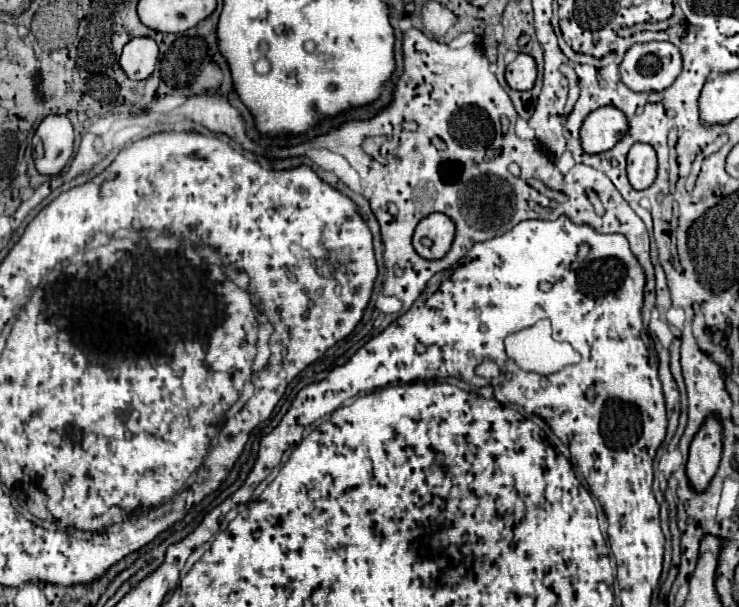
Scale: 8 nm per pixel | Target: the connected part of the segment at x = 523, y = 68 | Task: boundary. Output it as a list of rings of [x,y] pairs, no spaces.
[[[518,54],[514,62],[506,66],[506,80],[514,90],[532,90],[536,82],[536,62],[530,54]]]

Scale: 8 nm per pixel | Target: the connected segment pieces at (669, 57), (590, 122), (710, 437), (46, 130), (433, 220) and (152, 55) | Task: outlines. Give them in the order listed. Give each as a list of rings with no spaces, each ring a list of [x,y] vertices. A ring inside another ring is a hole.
[[[670,42],[634,44],[620,64],[622,82],[634,92],[660,92],[678,78],[680,70],[680,50]]]
[[[602,106],[590,112],[582,124],[582,148],[588,154],[600,154],[616,146],[618,132],[628,130],[628,118],[614,106]]]
[[[710,416],[698,430],[690,444],[690,456],[686,462],[686,476],[696,492],[704,492],[714,478],[722,454],[722,424],[716,416]]]
[[[46,116],[34,138],[32,158],[36,170],[44,176],[56,176],[68,164],[74,152],[74,130],[64,116]]]
[[[440,212],[422,218],[416,226],[412,246],[426,260],[444,258],[454,242],[454,222]]]
[[[132,38],[120,56],[120,68],[130,80],[146,80],[158,60],[158,46],[152,38]]]

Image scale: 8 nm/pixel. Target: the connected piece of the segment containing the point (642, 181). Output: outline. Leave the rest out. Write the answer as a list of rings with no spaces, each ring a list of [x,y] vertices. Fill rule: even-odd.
[[[634,144],[628,152],[628,180],[636,190],[646,190],[656,180],[656,152],[650,144]]]

